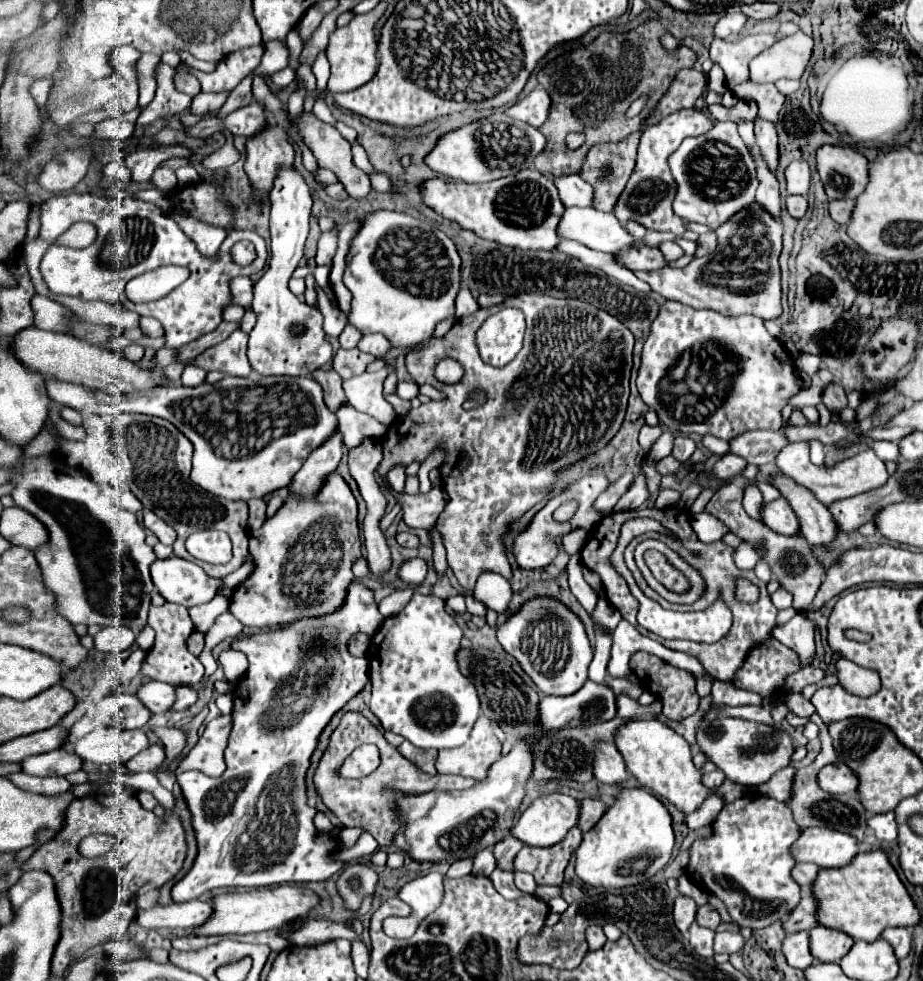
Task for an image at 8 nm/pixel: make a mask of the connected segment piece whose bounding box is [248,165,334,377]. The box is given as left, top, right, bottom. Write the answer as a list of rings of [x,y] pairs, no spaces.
[[[294,165],[280,167],[280,171],[276,171],[276,179],[270,191],[270,203],[270,267],[254,285],[252,307],[258,321],[250,331],[248,359],[252,369],[260,375],[306,377],[312,375],[312,371],[330,363],[334,351],[322,329],[322,313],[316,307],[308,307],[288,289],[288,279],[302,259],[304,241],[308,235],[308,217],[312,209],[310,187]]]

